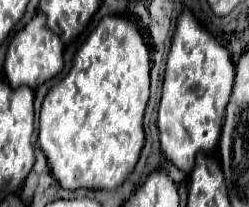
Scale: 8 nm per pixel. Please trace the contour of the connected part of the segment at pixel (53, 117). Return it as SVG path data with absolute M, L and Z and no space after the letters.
M103 16L87 42L79 48L71 72L45 96L39 116L39 146L47 156L51 174L67 190L117 190L133 172L143 142L143 114L149 100L151 56L135 24L123 16Z

